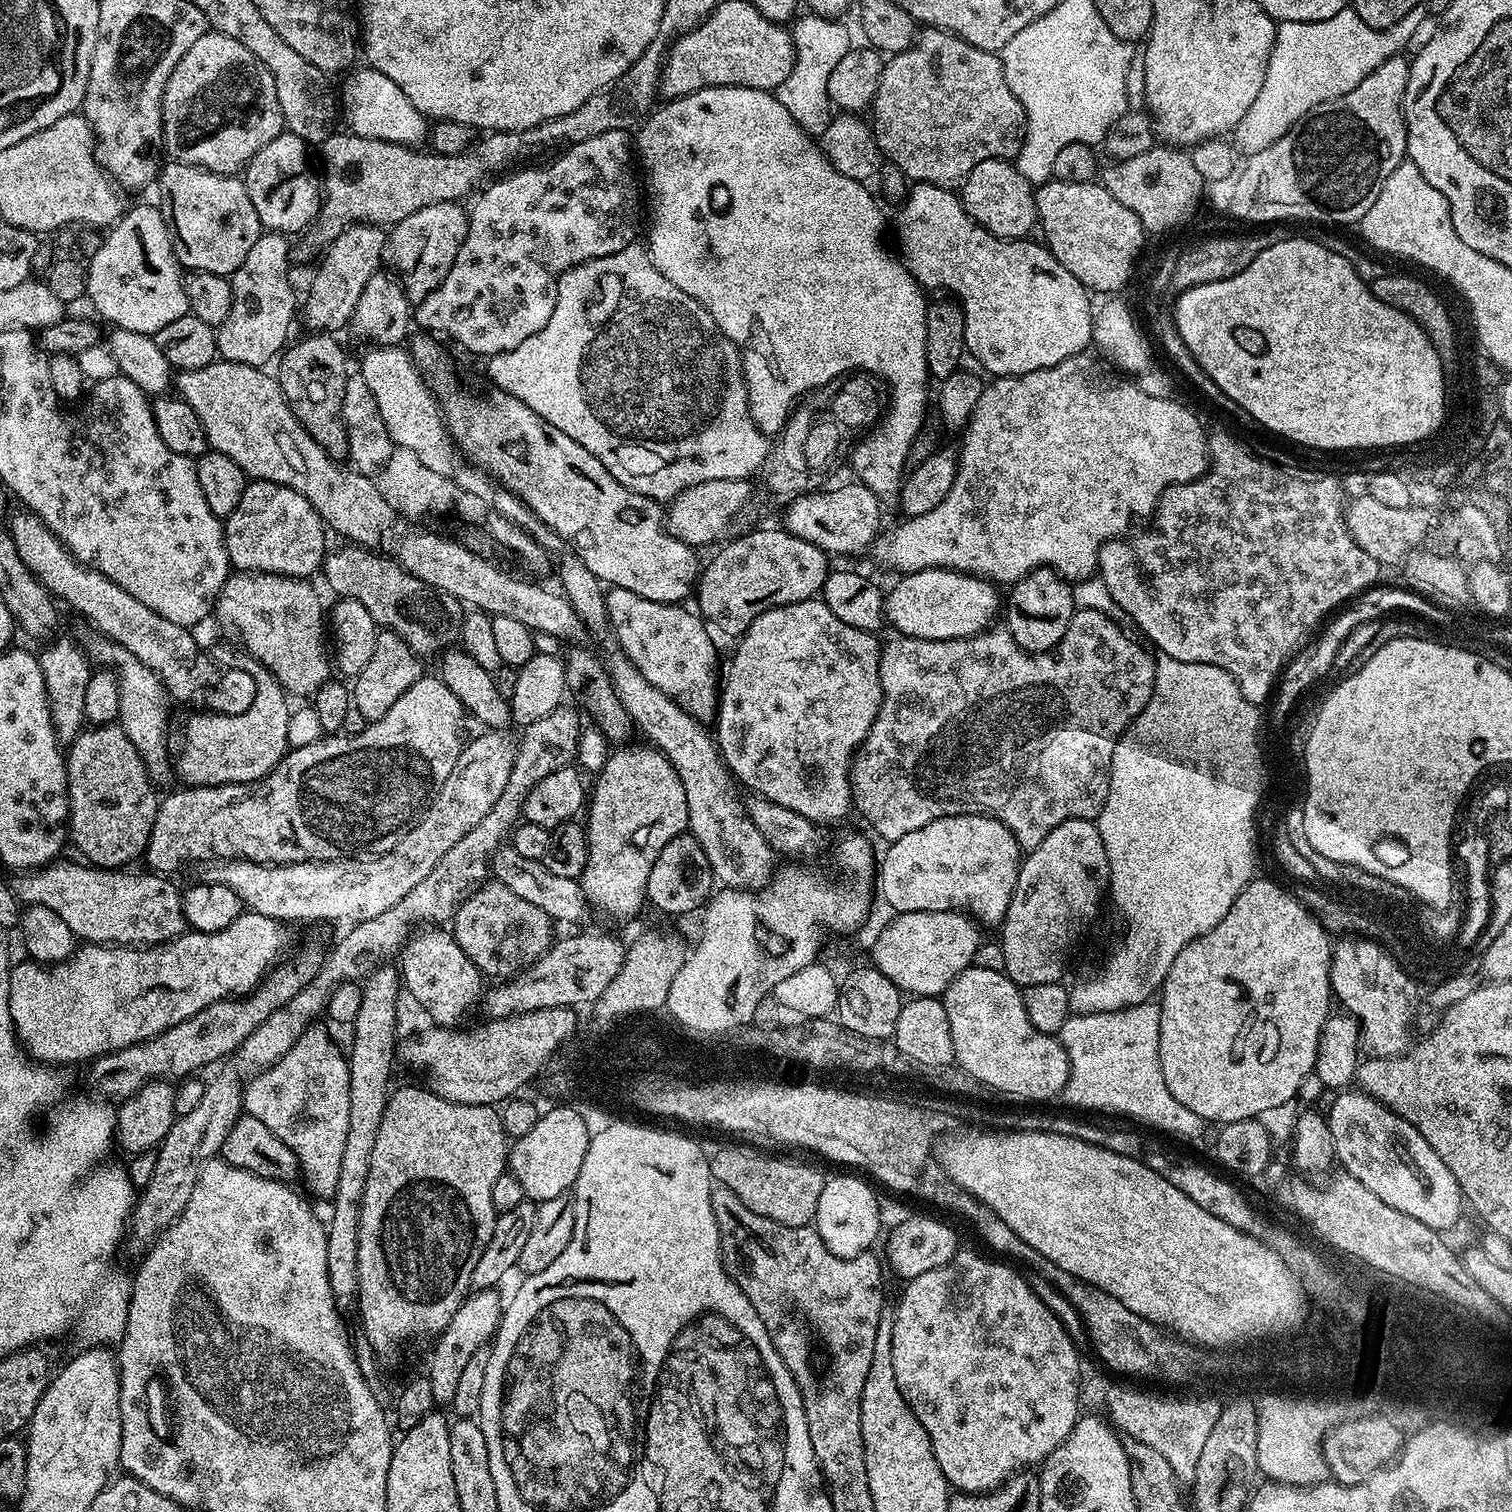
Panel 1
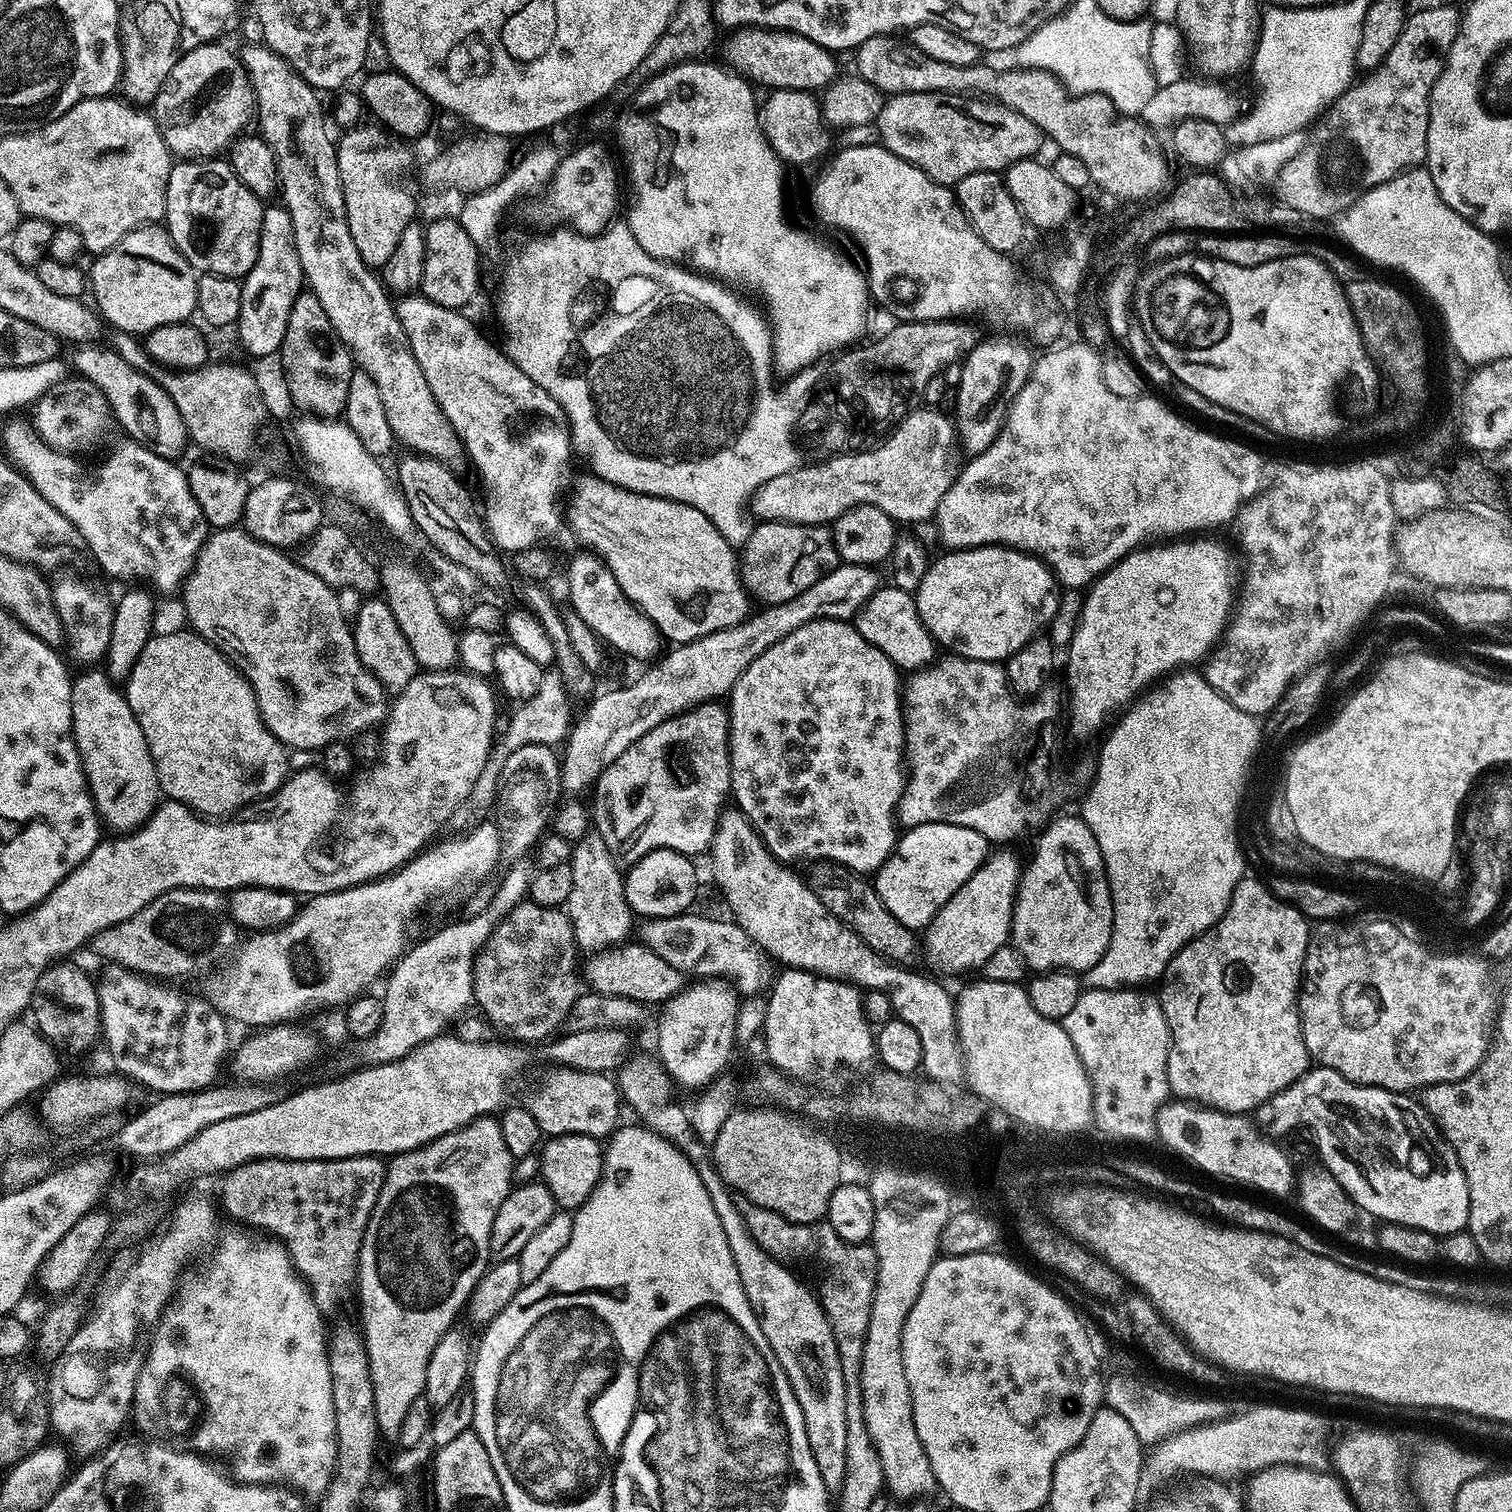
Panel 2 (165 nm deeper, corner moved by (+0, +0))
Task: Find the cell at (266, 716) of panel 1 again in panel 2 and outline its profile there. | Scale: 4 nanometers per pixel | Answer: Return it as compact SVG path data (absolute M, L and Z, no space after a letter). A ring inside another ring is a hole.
M174 630L164 634L158 632L148 640L146 646L143 647L142 654L139 655L138 662L134 664L134 669L131 670L128 679L124 682L125 699L132 712L134 712L142 732L144 732L151 756L155 762L161 793L167 799L176 800L201 815L210 818L220 818L235 813L232 811L236 809L239 811L252 801L263 799L275 793L284 784L289 775L290 767L288 768L287 756L289 753L285 745L265 726L264 719L261 717L260 707L257 704L256 694L235 663L225 653L214 647L212 643L202 638L194 630L186 630Z

